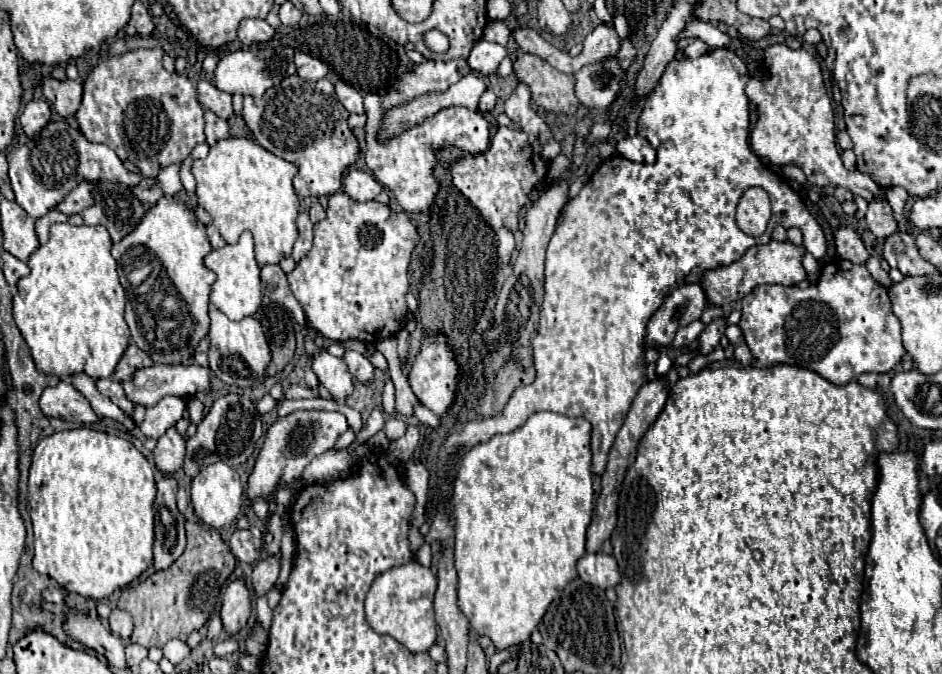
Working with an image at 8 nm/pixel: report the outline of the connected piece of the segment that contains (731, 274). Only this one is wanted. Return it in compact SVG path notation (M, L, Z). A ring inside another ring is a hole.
M770 240L768 244L756 244L752 246L740 260L732 262L730 266L722 266L718 270L708 270L702 276L702 286L706 290L708 302L714 302L716 306L726 306L730 302L742 300L752 288L760 284L782 284L782 286L794 286L800 284L806 278L806 270L802 266L806 250L804 246L796 246L792 242L776 242Z

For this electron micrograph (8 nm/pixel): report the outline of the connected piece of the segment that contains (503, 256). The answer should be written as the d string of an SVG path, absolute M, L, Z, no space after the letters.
M502 226L496 234L498 234L498 242L500 242L500 260L508 262L510 254L514 252L514 236L506 226Z

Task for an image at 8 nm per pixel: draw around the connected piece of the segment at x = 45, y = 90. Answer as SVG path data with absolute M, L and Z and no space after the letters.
M42 78L38 82L42 96L50 102L52 110L56 110L62 118L76 114L82 100L82 84L76 80L56 80Z

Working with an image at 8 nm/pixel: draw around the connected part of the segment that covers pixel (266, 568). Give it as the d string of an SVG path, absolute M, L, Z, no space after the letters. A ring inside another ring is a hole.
M268 556L260 562L256 562L252 576L250 576L250 584L254 588L254 594L264 596L266 586L262 582L262 578L268 578L268 590L270 590L274 586L274 582L278 580L278 572L280 572L280 558L276 558L276 556Z

